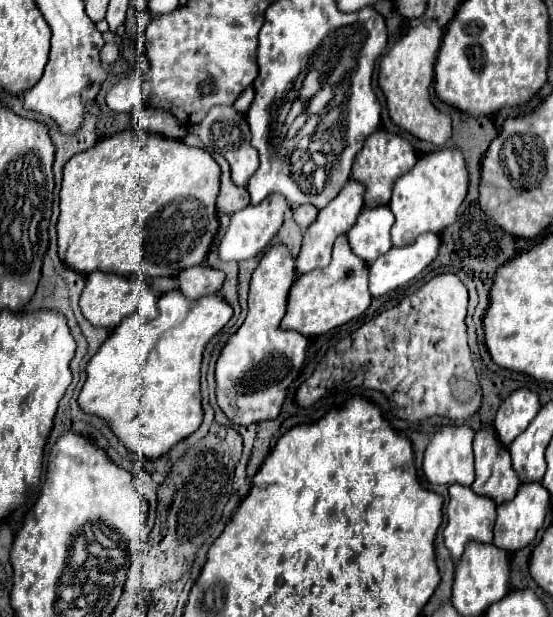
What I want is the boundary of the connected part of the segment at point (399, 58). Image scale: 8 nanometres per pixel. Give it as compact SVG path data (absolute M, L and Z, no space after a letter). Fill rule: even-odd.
M432 20L422 22L416 28L410 28L392 46L392 50L382 58L378 70L378 84L386 96L392 122L402 130L410 132L414 138L430 142L434 146L442 146L452 132L450 116L438 112L428 94L428 88L434 78L434 62L440 42L442 42L442 28Z

